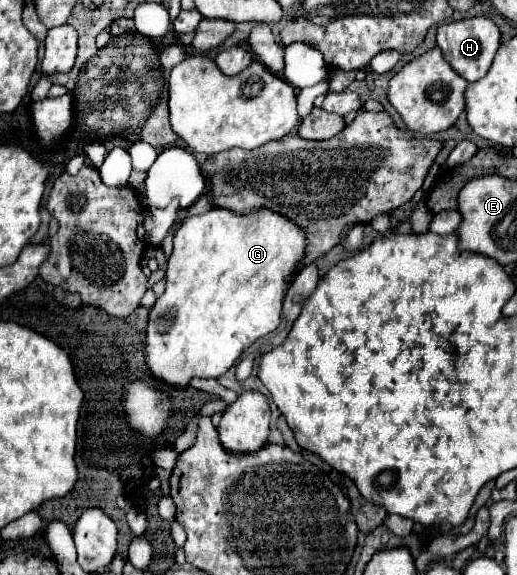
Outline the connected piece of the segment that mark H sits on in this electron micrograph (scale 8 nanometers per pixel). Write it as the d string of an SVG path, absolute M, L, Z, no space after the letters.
M469 17L453 23L443 23L437 29L437 47L441 47L443 57L449 61L449 65L469 83L487 75L499 45L501 45L501 31L487 17Z

